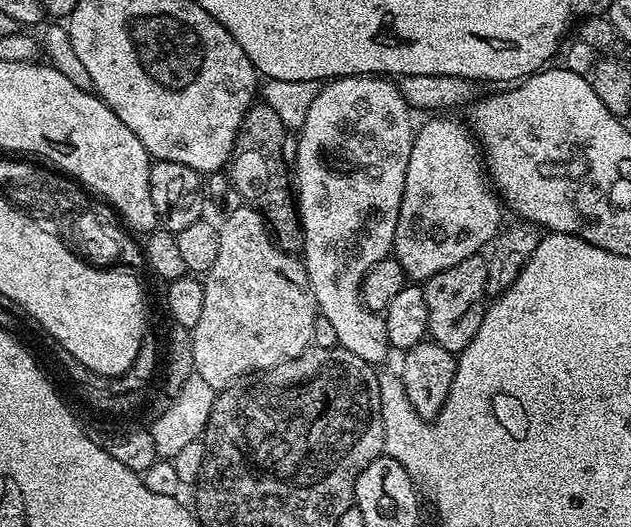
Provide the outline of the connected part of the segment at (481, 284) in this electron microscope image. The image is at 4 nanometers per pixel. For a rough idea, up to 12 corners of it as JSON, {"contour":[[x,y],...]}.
{"contour":[[477,255],[423,282],[428,337],[459,355],[489,300]]}

